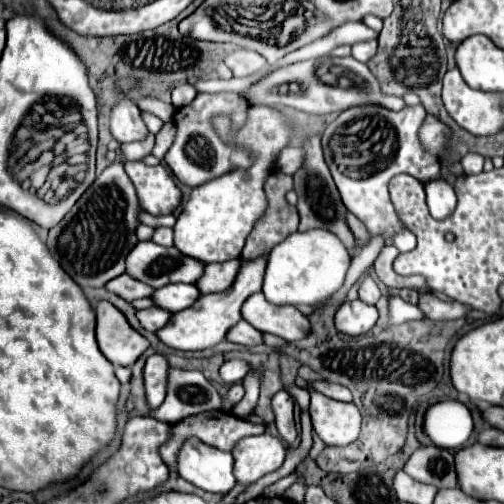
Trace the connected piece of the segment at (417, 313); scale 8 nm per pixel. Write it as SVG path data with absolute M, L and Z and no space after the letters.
M401 297L389 299L389 311L391 311L391 325L405 323L409 319L425 319L425 313L411 303L405 303Z

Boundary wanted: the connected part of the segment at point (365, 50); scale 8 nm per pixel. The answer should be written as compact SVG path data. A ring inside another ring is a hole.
M377 39L363 41L363 43L355 43L353 45L353 57L357 61L361 61L361 63L367 63L375 53L377 53Z

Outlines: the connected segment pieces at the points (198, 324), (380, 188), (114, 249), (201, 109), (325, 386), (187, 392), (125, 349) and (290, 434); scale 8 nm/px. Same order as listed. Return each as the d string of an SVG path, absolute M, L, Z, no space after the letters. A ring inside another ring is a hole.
M265 255L265 259L255 259L253 263L241 261L241 271L237 273L237 281L233 281L233 285L227 291L201 295L201 299L197 299L197 303L193 303L193 307L187 307L185 311L173 313L169 323L165 327L161 327L161 331L157 331L155 335L167 347L173 347L179 351L201 351L201 349L217 345L219 341L225 339L225 333L241 319L243 301L249 295L261 291L265 267L267 267L267 255Z
M379 105L353 107L337 115L323 133L323 153L335 185L341 193L341 201L369 231L369 241L383 235L389 241L401 231L401 219L389 199L389 181L399 173L409 173L421 183L429 179L441 179L441 165L435 155L423 151L417 141L419 127L427 111L423 105L403 107L401 111L389 111Z
M113 161L81 195L63 221L49 229L47 249L79 287L103 287L125 271L125 257L137 245L135 227L139 225L139 211L141 207L123 163Z
M199 93L193 99L193 103L177 109L177 113L175 113L177 135L175 135L175 141L173 141L171 149L165 155L165 163L171 167L171 171L175 173L175 177L183 185L197 187L201 183L207 183L209 179L217 179L217 177L221 177L229 171L235 171L237 167L251 167L253 157L247 151L225 145L217 137L217 133L211 125L213 115L225 113L225 115L231 115L233 127L239 129L239 127L245 125L249 107L251 107L249 101L239 93Z
M309 381L309 387L317 393L323 393L325 397L329 399L335 399L335 401L351 401L351 391L343 385L337 385L337 383L329 383L329 381Z
M169 369L167 397L163 405L151 413L151 417L165 423L177 423L197 413L221 409L221 395L201 371Z
M107 301L97 305L97 343L101 353L113 365L123 367L131 367L141 353L149 348L149 341L139 335L127 323L123 313Z
M277 391L273 395L273 411L275 411L275 425L279 429L281 439L291 445L297 437L295 421L293 421L293 399L287 391Z

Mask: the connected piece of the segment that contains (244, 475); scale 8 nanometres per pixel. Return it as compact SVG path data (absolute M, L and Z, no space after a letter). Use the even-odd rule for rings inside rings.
M267 433L257 437L245 437L237 441L231 455L235 459L233 475L239 485L249 485L263 475L277 471L285 459L285 443Z

